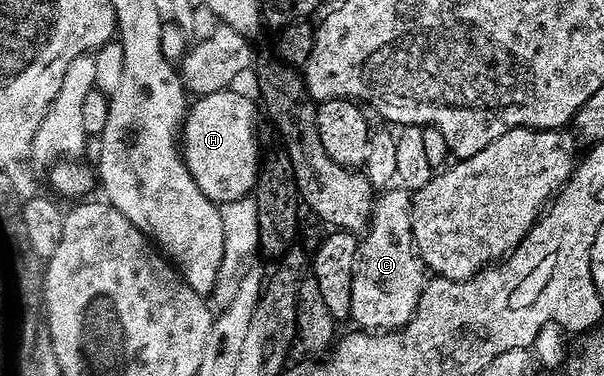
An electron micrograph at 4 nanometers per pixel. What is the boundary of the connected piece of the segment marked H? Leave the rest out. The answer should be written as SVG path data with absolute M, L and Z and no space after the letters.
M237 89L194 98L185 112L183 154L187 169L207 198L224 205L230 199L248 196L256 188L259 174L252 101L240 95Z

